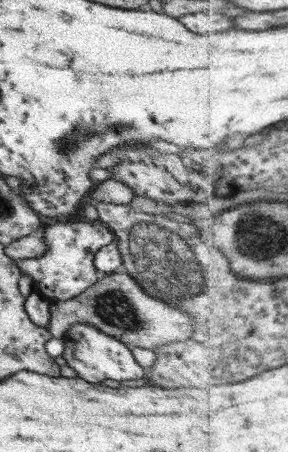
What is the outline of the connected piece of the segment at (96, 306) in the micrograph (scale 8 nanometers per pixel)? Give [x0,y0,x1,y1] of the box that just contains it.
[47,270,195,350]

